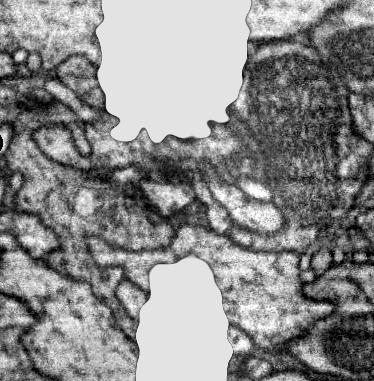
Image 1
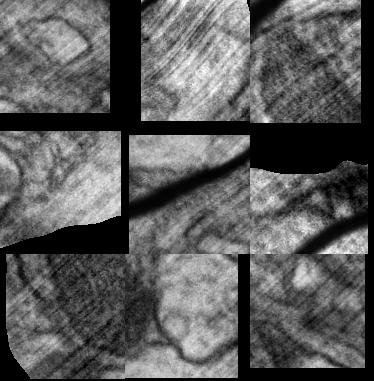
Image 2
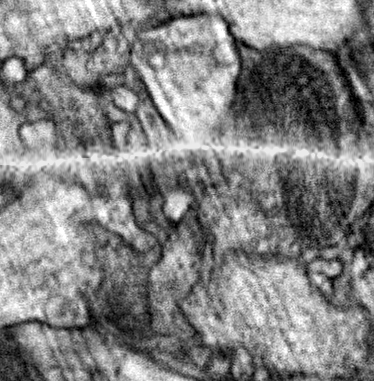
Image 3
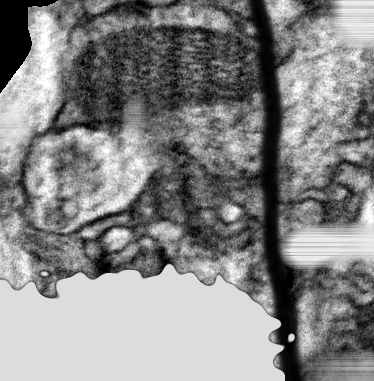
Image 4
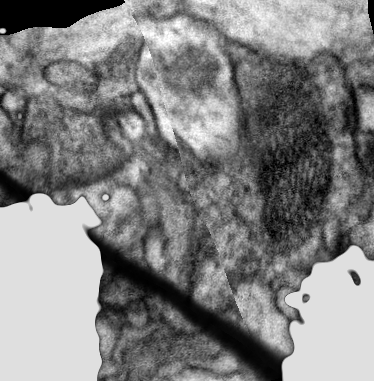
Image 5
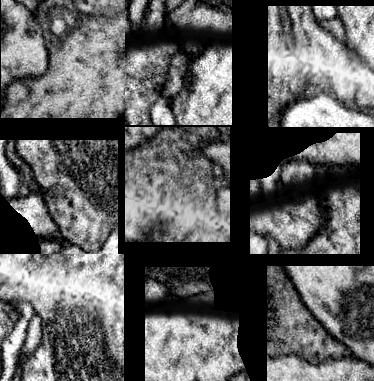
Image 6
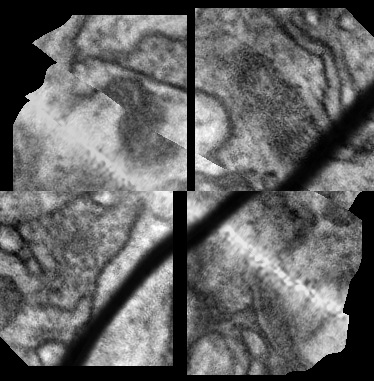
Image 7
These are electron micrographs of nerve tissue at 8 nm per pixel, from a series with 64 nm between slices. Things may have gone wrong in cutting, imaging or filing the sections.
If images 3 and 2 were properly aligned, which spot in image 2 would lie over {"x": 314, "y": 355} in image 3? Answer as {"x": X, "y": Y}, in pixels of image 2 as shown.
{"x": 276, "y": 235}

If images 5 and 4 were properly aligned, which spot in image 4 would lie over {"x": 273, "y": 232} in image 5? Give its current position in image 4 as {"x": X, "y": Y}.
{"x": 251, "y": 87}

